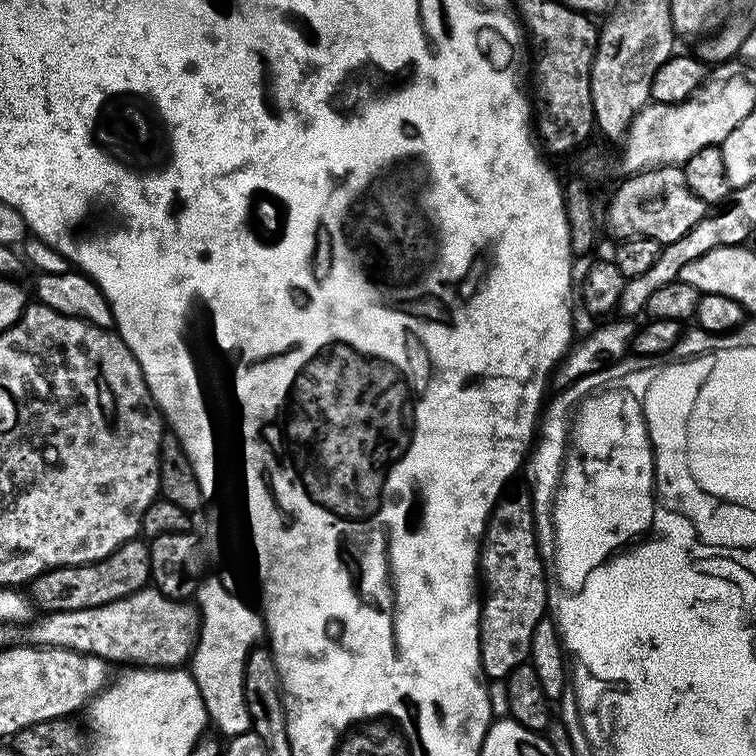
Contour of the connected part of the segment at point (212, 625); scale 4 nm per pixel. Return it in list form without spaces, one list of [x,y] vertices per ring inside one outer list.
[[[208,574],[201,579],[194,600],[200,613],[200,638],[190,657],[192,677],[198,682],[209,721],[213,725],[216,723],[224,738],[241,736],[252,726],[244,697],[244,667],[248,655],[265,635],[264,621],[261,613],[257,609],[255,612],[244,598],[226,590],[216,574]]]

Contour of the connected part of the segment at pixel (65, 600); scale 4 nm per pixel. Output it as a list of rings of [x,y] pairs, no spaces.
[[[137,538],[128,540],[106,558],[96,560],[92,564],[63,564],[60,568],[48,569],[31,581],[30,600],[35,607],[37,604],[39,611],[44,614],[106,606],[118,598],[134,594],[139,588],[149,587],[151,574],[148,544]]]

